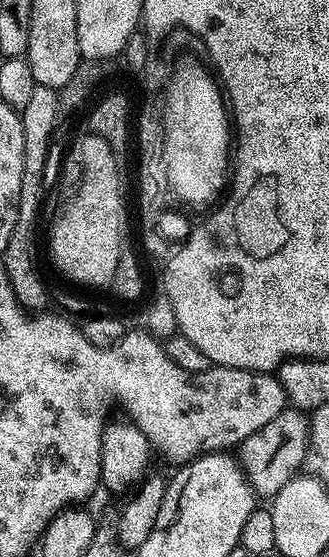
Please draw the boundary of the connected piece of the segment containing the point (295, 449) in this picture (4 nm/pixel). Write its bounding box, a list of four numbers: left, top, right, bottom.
[240,408,310,499]

